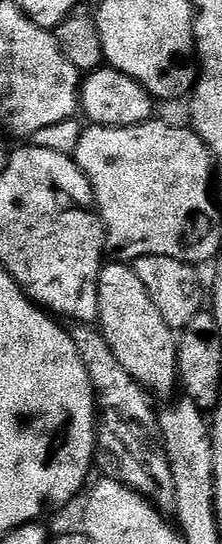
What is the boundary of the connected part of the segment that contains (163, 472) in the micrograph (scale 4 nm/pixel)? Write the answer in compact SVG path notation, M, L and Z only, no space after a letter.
M75 323L69 332L89 371L89 383L95 388L97 406L97 469L103 477L112 477L117 483L136 489L156 509L171 511L175 507L175 484L169 455L165 451L163 432L159 430L156 410L151 410L149 394L121 367L113 355L105 335L91 323Z

